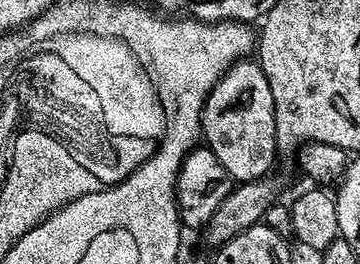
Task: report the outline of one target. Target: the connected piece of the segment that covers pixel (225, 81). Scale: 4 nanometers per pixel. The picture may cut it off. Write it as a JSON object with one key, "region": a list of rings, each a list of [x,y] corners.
{"region":[[[249,58],[238,60],[218,76],[221,77],[214,84],[212,81],[208,89],[201,111],[201,135],[204,143],[235,182],[257,180],[261,176],[270,175],[272,168],[269,167],[272,166],[273,159],[279,156],[275,138],[275,102],[271,102],[271,86],[267,86],[267,78],[260,64]]]}

